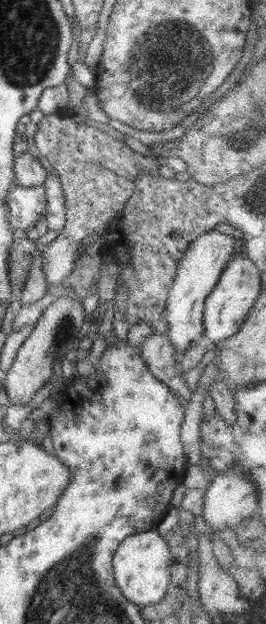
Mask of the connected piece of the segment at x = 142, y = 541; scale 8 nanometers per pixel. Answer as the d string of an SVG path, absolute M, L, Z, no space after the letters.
M157 530L135 533L124 538L112 556L114 581L121 594L137 605L152 605L159 602L171 582L173 557L166 543Z

